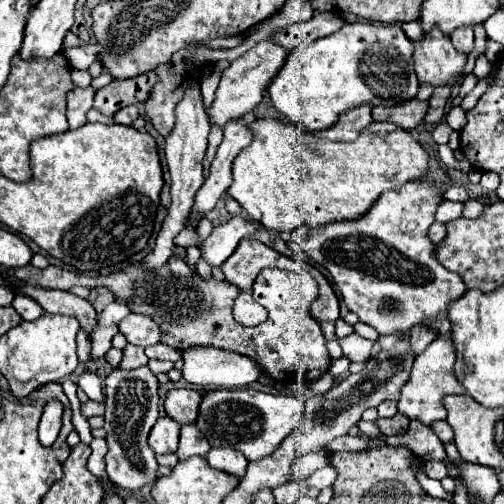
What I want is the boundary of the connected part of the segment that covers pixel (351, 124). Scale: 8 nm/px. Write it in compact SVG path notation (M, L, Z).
M352 108L350 112L344 112L334 128L328 128L326 132L312 132L320 140L334 140L334 142L352 142L360 136L364 128L368 128L372 122L372 108Z

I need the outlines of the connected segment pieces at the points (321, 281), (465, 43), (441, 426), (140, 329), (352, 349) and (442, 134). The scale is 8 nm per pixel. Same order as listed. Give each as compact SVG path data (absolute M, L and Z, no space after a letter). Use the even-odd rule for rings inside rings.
M312 268L312 276L320 286L320 294L312 306L312 316L316 320L338 320L338 298L330 282L316 268Z
M458 28L458 32L454 32L454 36L450 36L454 48L462 54L470 54L474 50L474 34L470 28Z
M436 420L436 422L430 424L430 428L436 432L436 436L438 436L444 444L454 438L454 432L452 432L452 428L450 428L450 424L448 424L446 420Z
M130 312L130 316L126 316L122 320L120 332L126 336L126 340L130 344L136 344L136 346L142 346L142 348L160 344L162 334L164 334L162 328L150 316L136 314L136 312Z
M350 334L348 338L340 340L340 346L342 346L342 350L344 350L344 356L346 356L350 362L368 362L372 344L374 344L372 340L360 338L360 336L356 336L356 334Z
M440 122L440 124L432 130L432 138L434 138L436 144L448 144L450 132L452 132L452 128L450 128L446 122Z

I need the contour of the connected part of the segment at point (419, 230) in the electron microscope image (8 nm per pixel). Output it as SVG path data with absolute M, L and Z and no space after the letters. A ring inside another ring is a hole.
M410 182L398 190L384 192L374 204L372 212L362 216L352 224L328 224L326 228L316 228L310 232L308 240L302 244L290 244L296 252L308 254L314 262L330 270L346 306L358 316L360 322L372 326L378 334L410 334L414 326L424 324L440 336L450 334L448 304L458 300L466 291L466 286L454 272L442 268L432 258L434 244L428 238L428 228L434 222L436 208L442 200L444 186L432 186L428 182Z

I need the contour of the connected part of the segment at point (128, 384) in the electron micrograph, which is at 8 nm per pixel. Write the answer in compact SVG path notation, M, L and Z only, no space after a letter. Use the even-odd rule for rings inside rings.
M148 366L130 370L130 372L122 372L116 368L112 374L106 376L106 414L104 414L106 424L104 424L104 430L106 430L106 440L110 446L110 450L106 454L106 472L114 486L130 490L130 492L138 492L142 486L158 480L158 474L156 474L158 462L156 462L152 448L146 442L148 432L154 426L156 418L158 418L158 380L150 372Z

